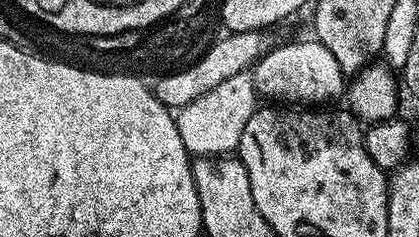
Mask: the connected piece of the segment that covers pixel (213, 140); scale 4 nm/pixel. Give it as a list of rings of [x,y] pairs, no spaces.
[[[248,72],[231,75],[231,79],[223,79],[219,87],[211,87],[207,95],[199,95],[195,103],[187,103],[187,107],[179,110],[176,114],[179,139],[183,139],[183,147],[194,158],[232,154],[241,142],[247,119],[258,108],[259,94],[252,76]]]

